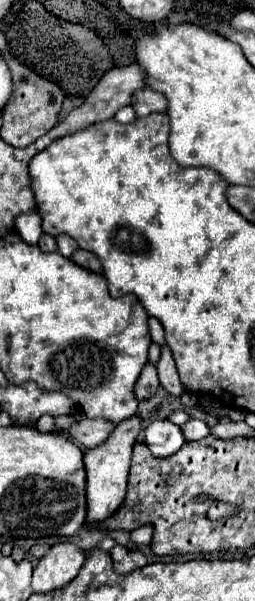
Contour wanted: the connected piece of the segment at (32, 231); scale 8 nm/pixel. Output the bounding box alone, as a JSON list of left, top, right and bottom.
[16,211,42,245]

